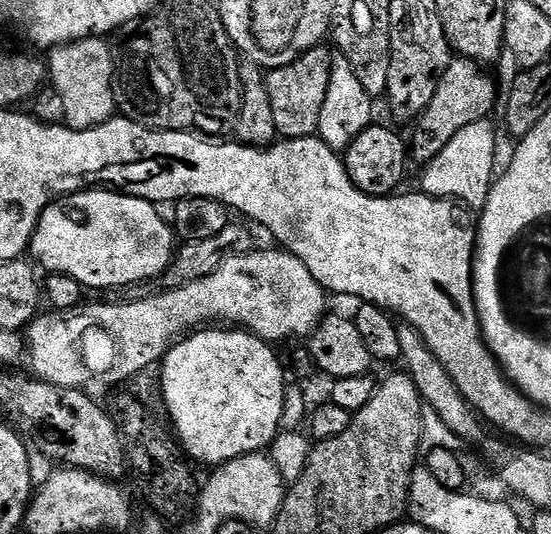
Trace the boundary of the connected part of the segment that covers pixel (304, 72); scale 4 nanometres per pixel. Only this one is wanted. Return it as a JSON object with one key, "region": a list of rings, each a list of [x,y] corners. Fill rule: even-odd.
{"region":[[[318,45],[299,56],[291,65],[272,68],[264,76],[271,97],[271,113],[275,113],[278,136],[285,139],[307,139],[317,135],[319,113],[323,113],[323,97],[327,97],[329,70],[334,56],[325,45]]]}

